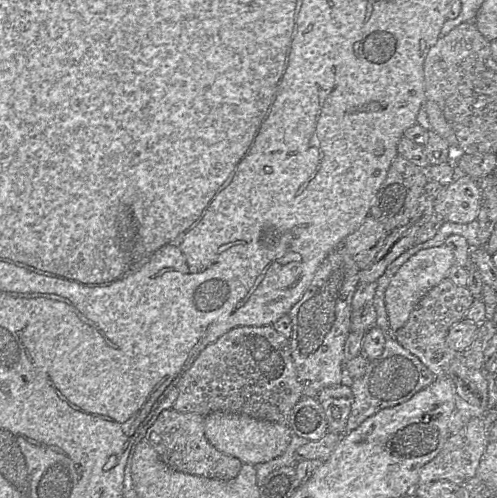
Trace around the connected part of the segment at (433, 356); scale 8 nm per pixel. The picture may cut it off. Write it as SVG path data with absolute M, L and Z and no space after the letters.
M445 278L431 288L416 304L404 326L394 332L395 340L416 356L436 378L448 377L451 361L463 352L457 352L446 344L450 327L464 319L473 304L474 297L467 287L460 287Z

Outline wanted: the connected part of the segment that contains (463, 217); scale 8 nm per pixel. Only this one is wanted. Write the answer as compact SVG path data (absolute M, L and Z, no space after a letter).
M457 175L434 200L434 211L445 222L468 224L476 220L481 202L478 181Z

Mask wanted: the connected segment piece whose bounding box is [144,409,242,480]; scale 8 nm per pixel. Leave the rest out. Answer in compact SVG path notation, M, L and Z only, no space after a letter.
M164 410L148 429L144 440L154 448L160 459L175 471L210 479L231 480L238 475L242 467L239 459L218 451L210 444L204 433L204 416L197 413Z

